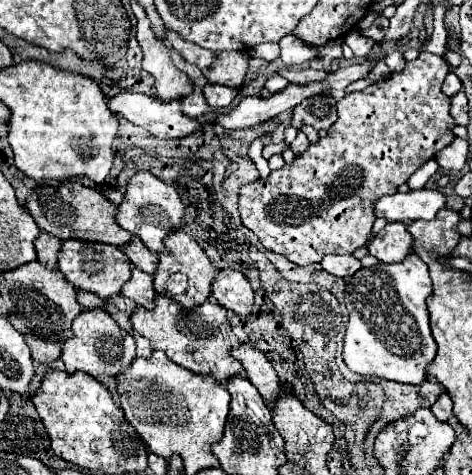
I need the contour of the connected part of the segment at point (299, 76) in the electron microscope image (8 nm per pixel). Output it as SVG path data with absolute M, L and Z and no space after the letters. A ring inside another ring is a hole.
M298 67L298 69L282 69L278 71L282 77L286 77L294 85L308 85L314 81L324 81L326 75L330 75L324 69L310 69L310 67Z

